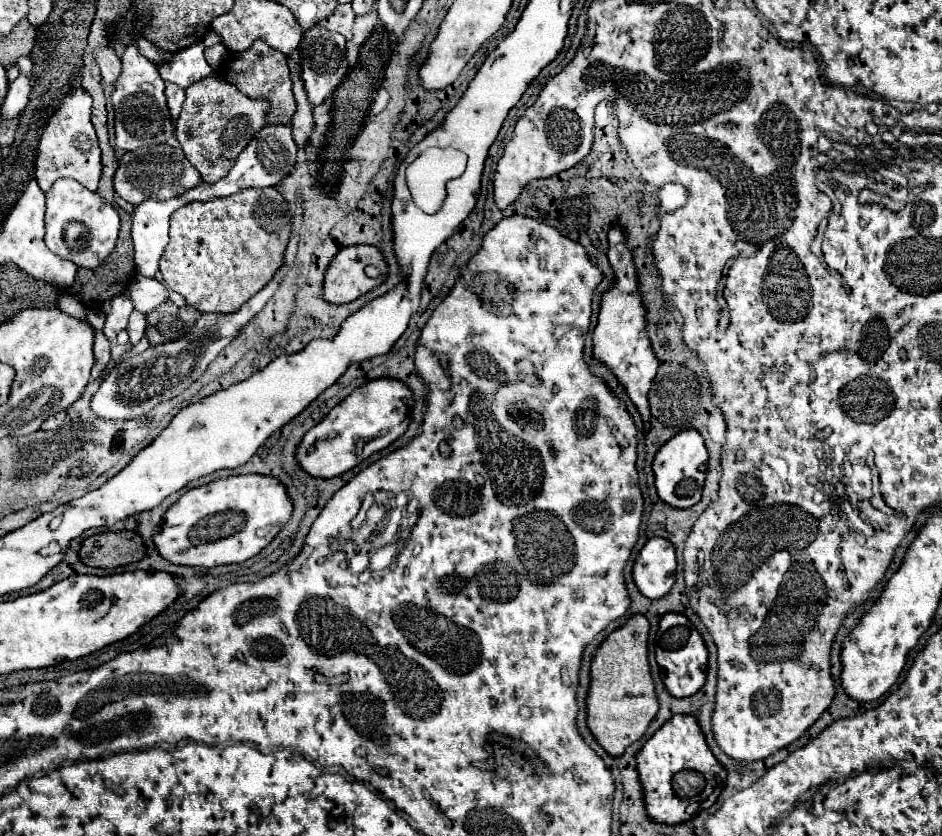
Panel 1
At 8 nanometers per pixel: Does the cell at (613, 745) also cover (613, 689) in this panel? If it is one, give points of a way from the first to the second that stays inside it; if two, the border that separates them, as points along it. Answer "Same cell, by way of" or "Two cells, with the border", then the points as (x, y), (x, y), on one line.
Same cell, by way of (600, 735)

